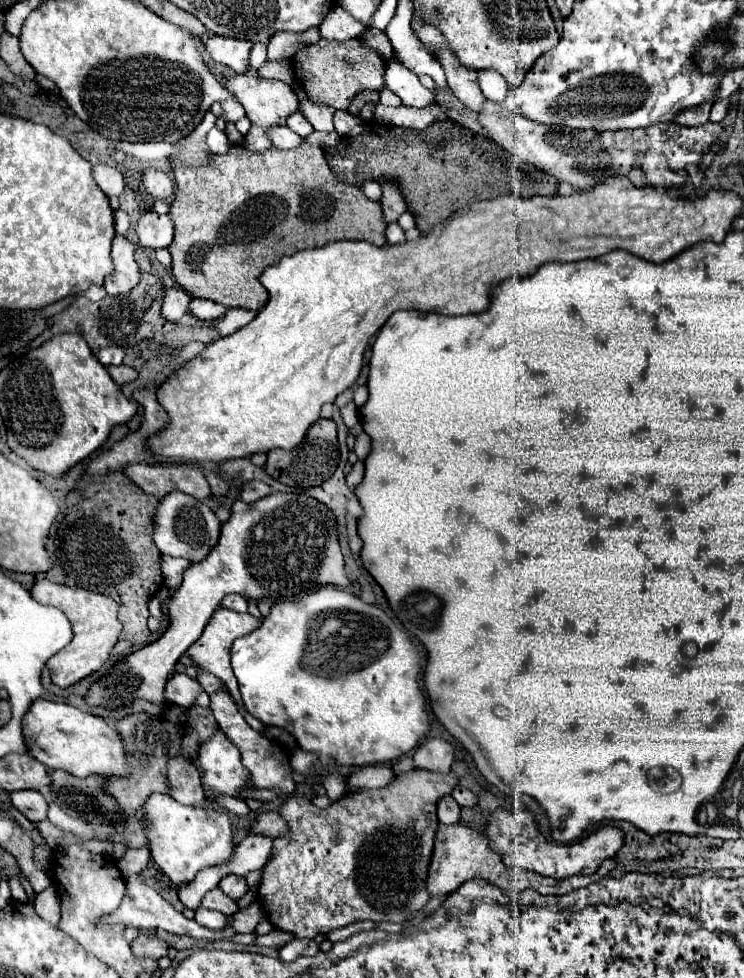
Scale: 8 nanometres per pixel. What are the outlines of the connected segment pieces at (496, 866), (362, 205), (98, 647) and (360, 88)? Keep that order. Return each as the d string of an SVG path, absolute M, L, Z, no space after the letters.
M440 824L438 826L438 832L436 832L436 844L434 844L432 862L430 862L430 868L428 868L428 892L432 896L446 894L446 892L454 892L460 884L464 884L470 878L486 878L494 886L506 888L506 890L534 888L540 894L568 894L568 892L572 892L576 888L584 888L584 886L592 884L592 882L602 880L616 866L618 866L618 860L616 858L610 858L592 876L572 876L572 878L564 878L564 880L556 880L554 882L552 878L536 876L534 872L524 872L520 868L508 868L508 866L504 866L502 856L492 850L490 838L486 834L476 832L470 826L462 826L462 824L452 824L452 826Z
M302 142L292 150L268 148L266 152L252 152L242 144L234 144L226 154L212 156L204 166L182 166L174 160L170 160L170 166L176 180L174 202L170 206L170 218L174 222L176 234L174 242L168 248L172 254L172 274L178 286L194 298L212 300L228 308L246 308L256 312L262 310L268 300L268 292L258 280L258 276L266 268L264 240L268 240L268 266L272 264L272 256L292 254L292 248L296 248L298 252L336 240L366 240L374 246L386 244L382 206L366 198L360 188L338 182L334 178L334 172L326 164L324 152L318 146Z
M44 578L32 586L30 594L40 604L60 608L68 616L72 630L74 630L72 642L46 662L46 666L52 672L52 682L56 686L68 688L68 686L76 684L78 680L82 680L82 678L86 678L86 676L90 676L106 666L110 652L116 646L118 636L122 632L122 622L118 618L118 604L112 598L108 598L104 594L94 594L88 590L82 590L78 586L70 588L70 586L54 584L54 582L44 580Z
M356 38L346 42L318 40L294 56L294 74L308 98L316 104L330 104L338 110L346 110L358 92L382 90L384 70L386 64L380 60L380 56L376 56L376 52L370 48L364 48Z

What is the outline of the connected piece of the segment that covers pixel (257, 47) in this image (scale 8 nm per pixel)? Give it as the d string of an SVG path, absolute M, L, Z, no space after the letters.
M256 43L254 44L250 52L250 71L257 72L267 61L267 43Z

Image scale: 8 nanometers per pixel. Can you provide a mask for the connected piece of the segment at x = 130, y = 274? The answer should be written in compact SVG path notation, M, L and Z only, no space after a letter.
M116 236L112 240L114 272L104 280L104 288L110 296L130 292L140 282L140 268L134 260L134 250L136 246L128 242L124 236Z

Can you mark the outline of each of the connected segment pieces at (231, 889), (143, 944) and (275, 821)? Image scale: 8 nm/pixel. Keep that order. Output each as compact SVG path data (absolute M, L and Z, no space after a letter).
M228 874L220 880L220 888L226 896L230 896L232 900L242 898L248 892L248 884L244 876L236 876L236 874Z
M140 934L132 942L132 952L136 952L138 956L152 956L158 960L168 954L168 944L160 940L156 934Z
M262 812L256 818L256 824L252 824L252 832L260 832L260 834L276 838L276 836L286 836L288 826L278 812Z

